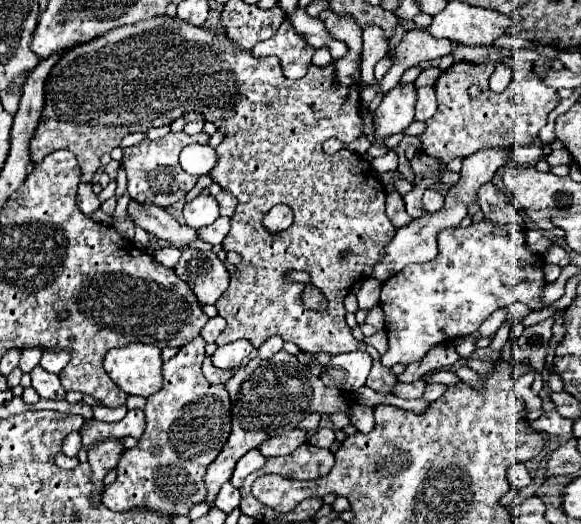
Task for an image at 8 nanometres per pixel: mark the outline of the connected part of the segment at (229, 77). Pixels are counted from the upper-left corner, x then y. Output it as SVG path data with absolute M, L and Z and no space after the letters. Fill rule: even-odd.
M156 16L152 20L114 28L104 36L80 44L80 48L72 48L60 58L46 80L46 104L30 142L30 156L32 162L40 162L54 150L70 150L82 168L82 182L90 182L100 166L100 156L120 146L126 134L148 132L148 128L172 124L186 112L202 112L208 122L214 122L218 130L226 134L224 142L218 146L218 160L212 170L212 178L222 186L222 190L228 190L238 198L238 206L232 216L232 230L224 238L222 246L226 252L234 250L242 256L236 272L232 272L230 286L216 302L218 314L228 322L216 338L216 344L224 346L246 338L254 344L254 348L260 348L260 344L264 344L270 336L278 334L282 340L294 342L302 352L312 354L326 352L336 356L340 352L366 350L374 358L366 386L380 394L390 394L396 384L396 376L380 364L376 348L354 340L352 328L344 322L346 310L342 306L348 290L356 282L372 276L372 268L384 260L384 248L394 238L396 228L384 212L386 190L366 158L360 158L346 148L336 154L326 154L322 150L322 144L328 138L338 138L340 142L350 144L362 136L360 90L360 82L344 86L334 80L334 62L326 66L310 64L304 78L288 80L274 56L256 60L250 52L242 52L232 46L222 34L196 28L180 18ZM274 204L288 204L294 210L294 224L284 232L270 234L262 220ZM288 270L310 274L310 282L328 298L326 312L310 312L302 306L300 294L304 284L284 282L284 274Z

